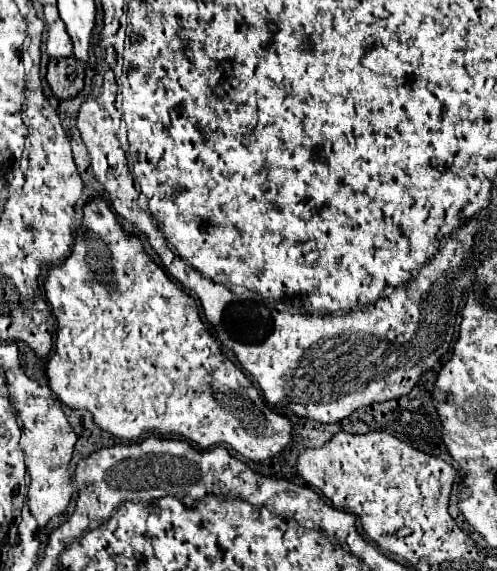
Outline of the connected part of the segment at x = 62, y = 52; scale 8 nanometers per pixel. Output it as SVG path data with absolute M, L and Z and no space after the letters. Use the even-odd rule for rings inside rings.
M44 5L44 17L48 23L48 55L50 57L70 57L72 55L72 39L64 29L64 21L56 13L56 5Z

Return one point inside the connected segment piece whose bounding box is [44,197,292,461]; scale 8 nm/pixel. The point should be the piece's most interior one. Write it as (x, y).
(150, 326)

